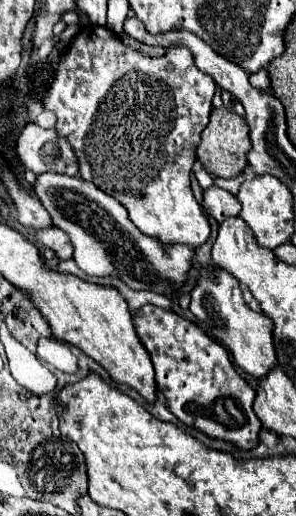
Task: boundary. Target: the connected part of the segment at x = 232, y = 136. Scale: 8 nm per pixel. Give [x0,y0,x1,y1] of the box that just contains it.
[196,109,252,177]

